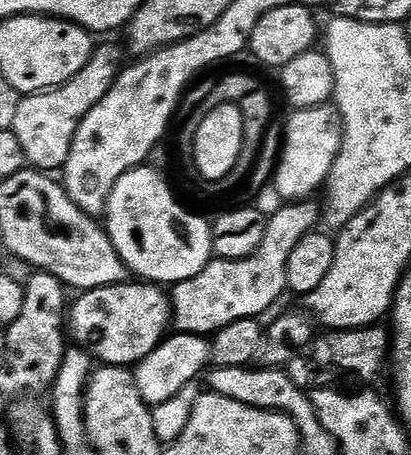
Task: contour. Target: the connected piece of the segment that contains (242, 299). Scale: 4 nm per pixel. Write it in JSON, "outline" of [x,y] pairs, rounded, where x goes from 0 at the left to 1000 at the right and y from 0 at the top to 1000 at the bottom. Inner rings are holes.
{"outline":[[[693,444],[686,457],[645,488],[640,532],[611,560],[589,571],[543,571],[521,567],[506,585],[474,611],[455,611],[445,620],[418,626],[416,633],[416,712],[431,730],[462,730],[477,738],[516,741],[518,732],[543,725],[543,716],[562,716],[562,708],[611,703],[642,697],[642,686],[681,655],[696,648],[693,578],[708,567],[708,549],[727,541],[727,532],[749,510],[764,508],[783,481],[783,459],[771,459],[762,444]]]}

